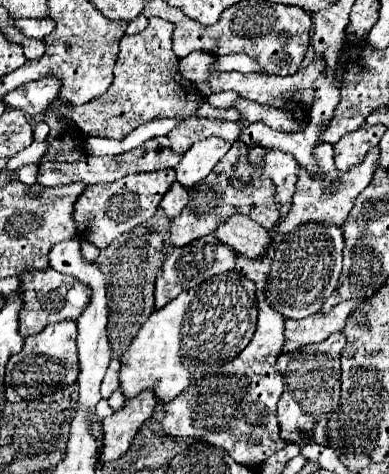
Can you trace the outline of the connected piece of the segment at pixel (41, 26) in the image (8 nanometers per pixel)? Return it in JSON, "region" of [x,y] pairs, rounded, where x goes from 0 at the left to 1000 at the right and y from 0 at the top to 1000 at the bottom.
{"region":[[[46,38],[41,55],[51,55],[51,63],[77,80],[113,80],[113,72],[129,72],[139,63],[139,46],[129,46],[129,38],[113,38],[113,42]]]}

